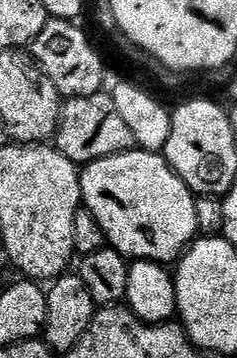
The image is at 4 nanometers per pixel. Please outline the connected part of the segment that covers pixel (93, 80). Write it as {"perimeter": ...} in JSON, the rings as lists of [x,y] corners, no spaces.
{"perimeter":[[[60,18],[48,20],[45,28],[41,28],[41,36],[31,41],[29,53],[41,73],[53,80],[64,99],[93,96],[104,89],[103,62],[86,32],[75,22],[62,22]]]}

